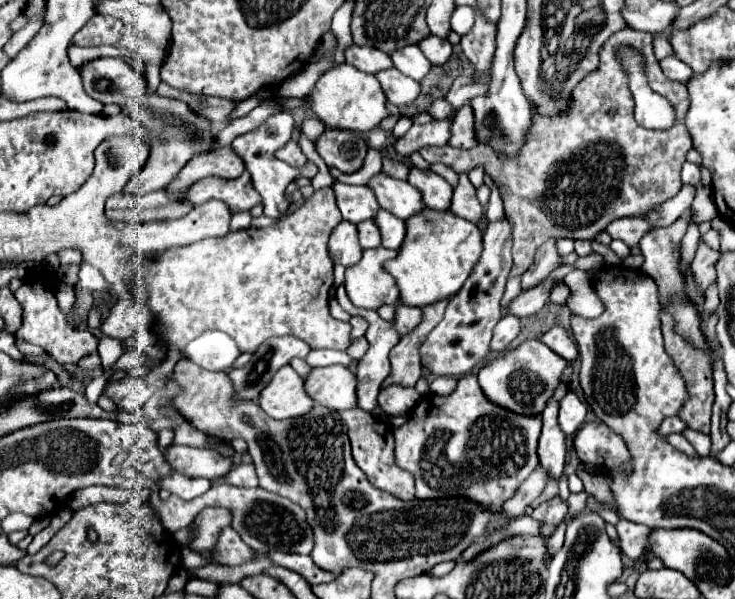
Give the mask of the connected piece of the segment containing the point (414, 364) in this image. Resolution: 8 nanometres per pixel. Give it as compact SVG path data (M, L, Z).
M447 301L433 303L433 305L425 307L423 309L425 321L413 333L401 337L401 341L397 343L397 347L389 353L391 373L383 381L381 389L389 387L389 385L415 387L415 383L423 375L423 367L421 367L421 359L419 359L419 347L425 341L425 337L429 335L429 331L441 321L441 317L445 313L445 307L447 307Z

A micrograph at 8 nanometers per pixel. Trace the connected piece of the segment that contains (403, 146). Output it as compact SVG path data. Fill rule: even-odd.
M453 117L445 121L433 121L427 125L413 125L401 139L395 141L395 153L401 157L409 157L427 145L435 145L435 147L447 145L451 123Z

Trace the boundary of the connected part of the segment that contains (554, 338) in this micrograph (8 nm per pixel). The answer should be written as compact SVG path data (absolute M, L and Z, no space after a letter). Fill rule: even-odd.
M553 327L551 331L547 331L541 341L553 349L557 355L565 357L567 361L575 361L579 357L579 351L577 351L577 345L573 343L573 339L569 337L569 333L563 329L563 327Z

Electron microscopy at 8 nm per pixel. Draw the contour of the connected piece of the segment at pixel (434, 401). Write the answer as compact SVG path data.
M477 375L461 377L457 389L449 397L425 397L413 409L411 419L393 431L395 437L395 463L403 465L415 477L417 499L435 497L465 497L493 513L503 511L503 503L515 495L525 477L539 465L537 441L541 435L541 415L521 417L493 405L477 385Z

